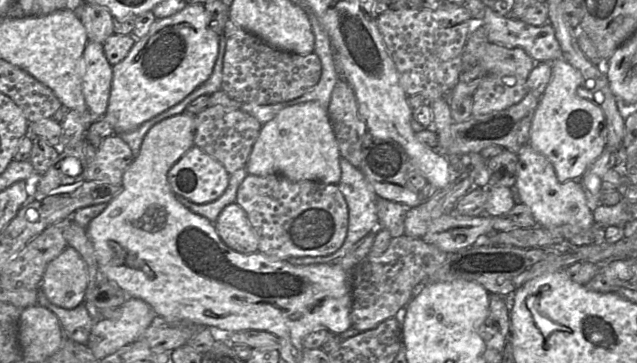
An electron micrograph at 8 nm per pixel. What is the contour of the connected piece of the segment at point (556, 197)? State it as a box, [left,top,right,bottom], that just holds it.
[515,143,594,229]

